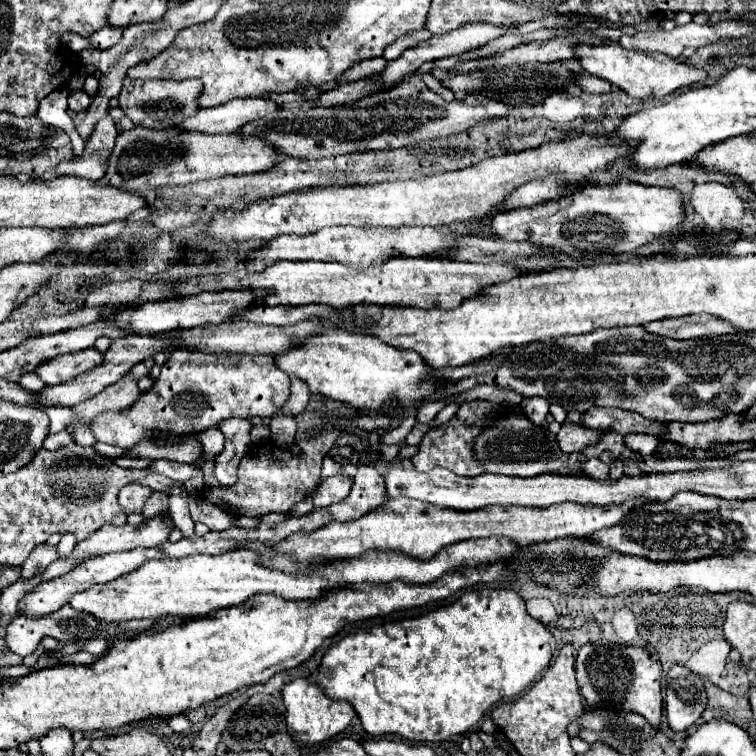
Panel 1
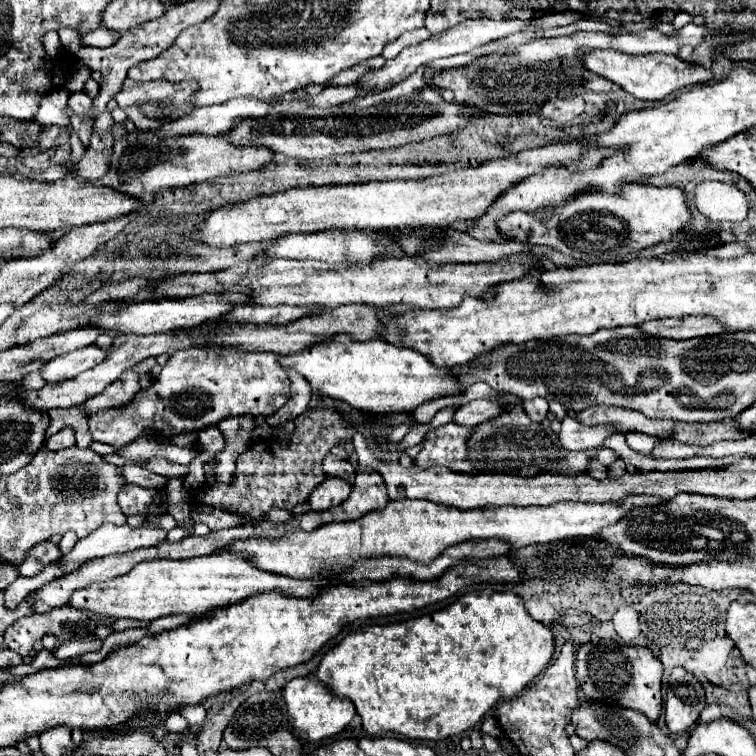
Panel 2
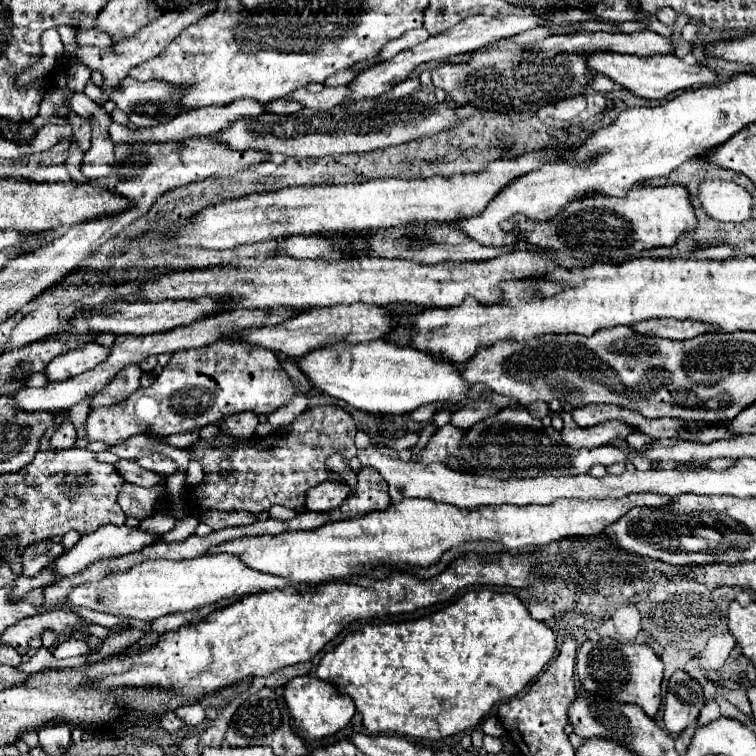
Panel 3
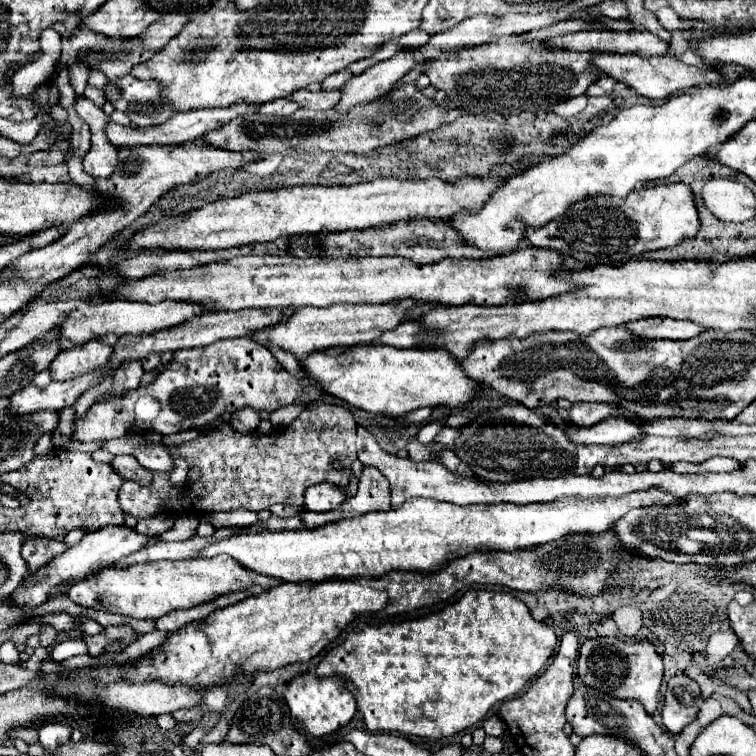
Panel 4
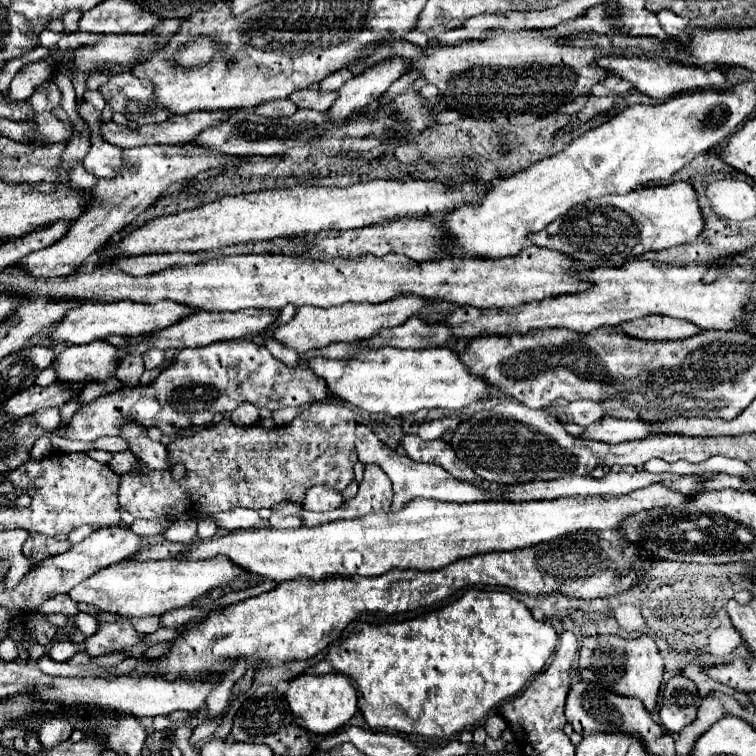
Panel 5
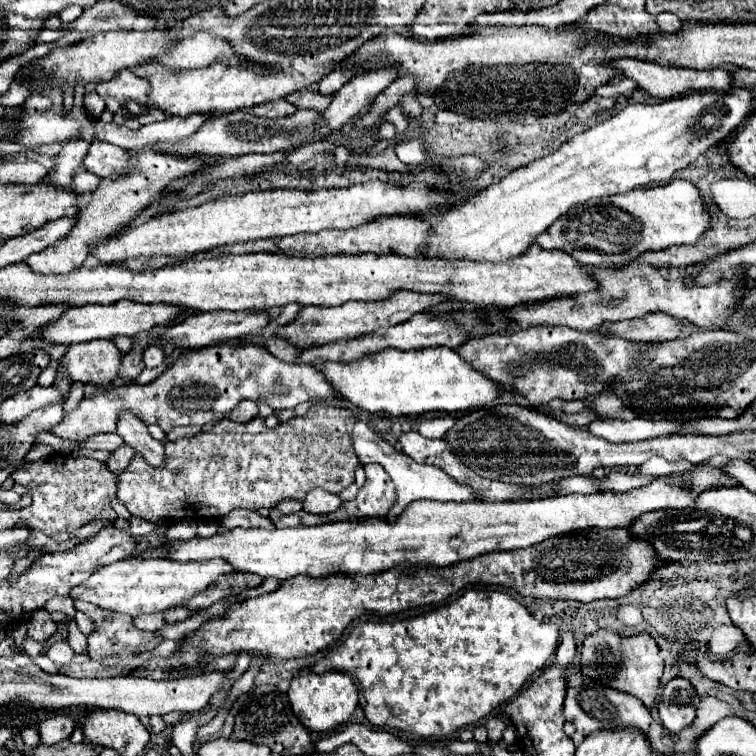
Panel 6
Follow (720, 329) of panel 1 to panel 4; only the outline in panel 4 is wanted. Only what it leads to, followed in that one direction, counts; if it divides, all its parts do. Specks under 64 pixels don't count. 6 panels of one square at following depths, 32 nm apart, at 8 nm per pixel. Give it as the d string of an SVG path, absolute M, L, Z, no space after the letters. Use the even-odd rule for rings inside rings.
M658 316L636 320L636 322L624 324L624 326L628 326L628 332L632 332L634 336L640 336L640 338L666 338L666 340L688 340L688 338L698 336L704 330L702 326L698 326L690 320L672 320L672 318L658 318Z

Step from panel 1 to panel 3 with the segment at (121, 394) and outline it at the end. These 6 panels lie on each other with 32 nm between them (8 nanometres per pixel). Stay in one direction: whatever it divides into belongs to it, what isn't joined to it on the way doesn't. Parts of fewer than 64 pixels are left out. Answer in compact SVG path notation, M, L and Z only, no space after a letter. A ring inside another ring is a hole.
M138 364L122 368L122 372L116 374L116 378L110 382L110 386L106 386L92 400L92 408L94 406L102 406L102 404L112 404L112 402L128 398L128 394L132 394L132 390L136 390L140 386L140 376L142 376L142 370L140 370Z

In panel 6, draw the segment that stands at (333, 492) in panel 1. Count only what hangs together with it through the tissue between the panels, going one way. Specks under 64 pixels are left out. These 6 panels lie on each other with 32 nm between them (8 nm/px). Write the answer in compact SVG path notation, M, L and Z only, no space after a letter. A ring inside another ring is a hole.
M314 488L314 490L308 492L308 496L306 496L306 500L302 504L304 504L304 510L322 514L322 512L334 512L336 508L340 508L342 500L340 500L338 494L326 492L322 488Z

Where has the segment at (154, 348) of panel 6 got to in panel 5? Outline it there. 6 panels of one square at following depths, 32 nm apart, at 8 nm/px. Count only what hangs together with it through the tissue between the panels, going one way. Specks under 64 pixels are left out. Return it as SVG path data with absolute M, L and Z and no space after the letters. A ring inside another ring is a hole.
M150 348L146 354L144 354L144 364L146 368L158 368L164 364L164 350L158 350L158 348Z

